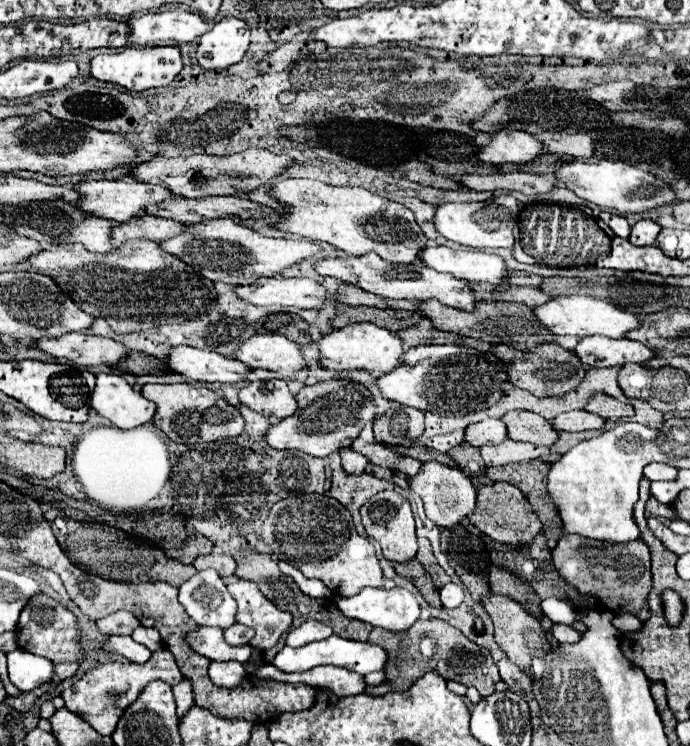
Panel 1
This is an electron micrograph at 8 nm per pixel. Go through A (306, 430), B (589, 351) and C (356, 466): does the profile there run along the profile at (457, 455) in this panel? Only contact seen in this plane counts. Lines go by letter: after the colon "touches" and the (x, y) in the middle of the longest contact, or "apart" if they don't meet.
A: apart
B: apart
C: apart

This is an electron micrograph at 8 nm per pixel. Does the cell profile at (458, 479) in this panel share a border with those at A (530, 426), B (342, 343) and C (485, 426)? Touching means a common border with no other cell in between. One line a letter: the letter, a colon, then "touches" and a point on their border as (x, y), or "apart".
A: apart
B: apart
C: apart

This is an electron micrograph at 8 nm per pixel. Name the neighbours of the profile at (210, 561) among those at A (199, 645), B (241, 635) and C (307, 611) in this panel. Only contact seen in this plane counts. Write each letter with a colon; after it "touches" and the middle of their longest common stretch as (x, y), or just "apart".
A: apart
B: apart
C: touches (236, 564)

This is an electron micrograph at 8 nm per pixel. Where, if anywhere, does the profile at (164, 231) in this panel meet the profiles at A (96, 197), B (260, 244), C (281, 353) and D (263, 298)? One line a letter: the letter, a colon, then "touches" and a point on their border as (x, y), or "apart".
A: touches (130, 219)
B: touches (175, 235)
C: apart
D: apart

